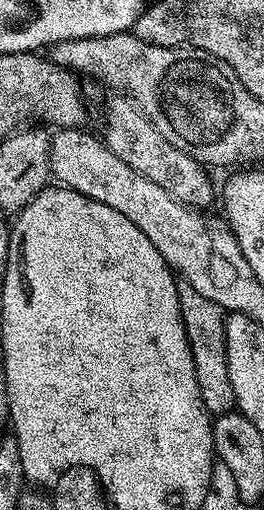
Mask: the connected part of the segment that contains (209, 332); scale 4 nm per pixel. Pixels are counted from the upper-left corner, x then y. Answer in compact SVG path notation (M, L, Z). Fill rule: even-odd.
M180 282L177 288L182 322L190 342L190 354L194 358L194 378L198 378L198 394L202 394L208 413L218 417L236 408L234 386L230 386L230 366L226 366L226 313L218 302L202 298L194 286Z

